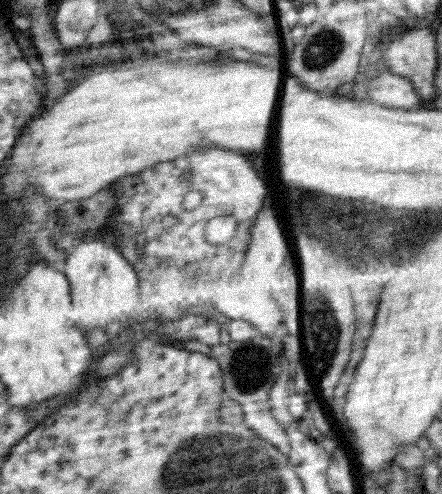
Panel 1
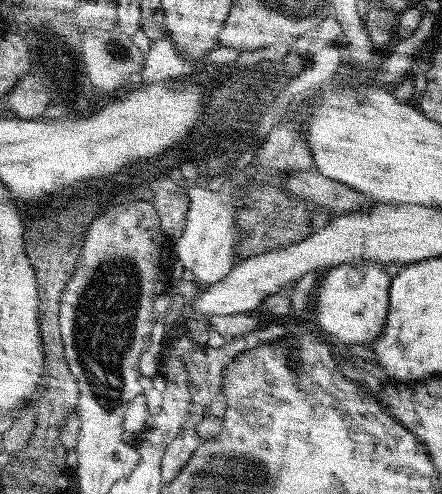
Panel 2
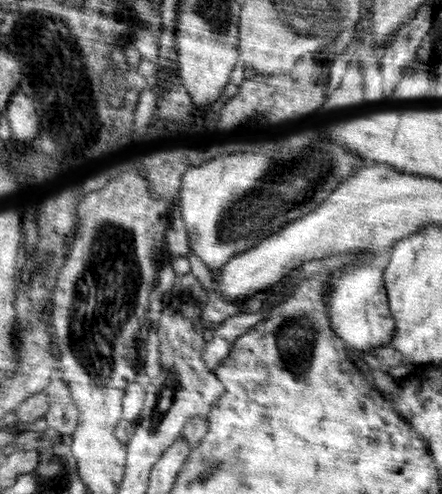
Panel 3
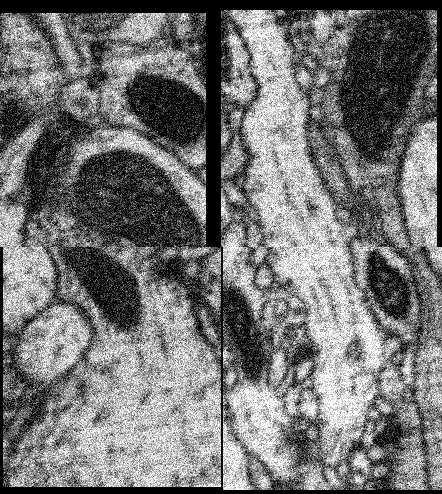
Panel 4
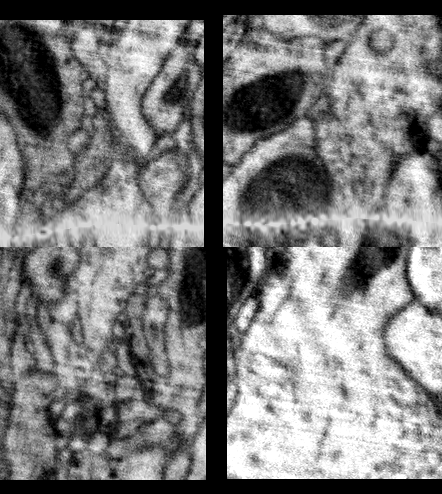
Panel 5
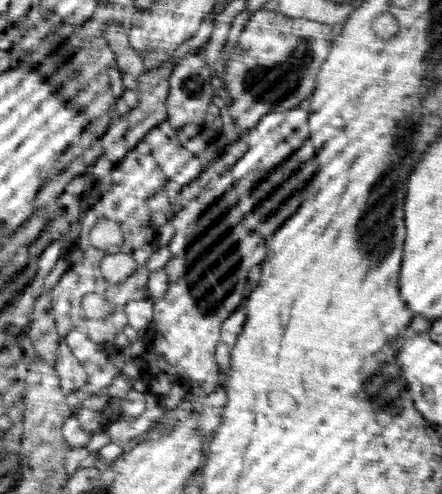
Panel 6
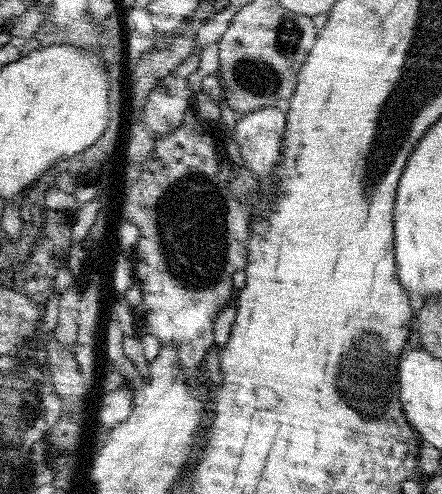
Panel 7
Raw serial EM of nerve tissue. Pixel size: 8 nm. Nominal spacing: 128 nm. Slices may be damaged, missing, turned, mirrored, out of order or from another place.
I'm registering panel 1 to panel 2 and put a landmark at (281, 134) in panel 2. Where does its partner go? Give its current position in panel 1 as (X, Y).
(185, 130)

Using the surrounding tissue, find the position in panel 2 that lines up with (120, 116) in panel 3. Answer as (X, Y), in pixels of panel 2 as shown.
(114, 94)

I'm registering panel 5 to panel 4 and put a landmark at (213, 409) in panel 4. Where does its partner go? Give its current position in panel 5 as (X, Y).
(245, 396)

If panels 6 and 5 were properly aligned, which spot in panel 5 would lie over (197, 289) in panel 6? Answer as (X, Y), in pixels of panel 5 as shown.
(189, 274)

